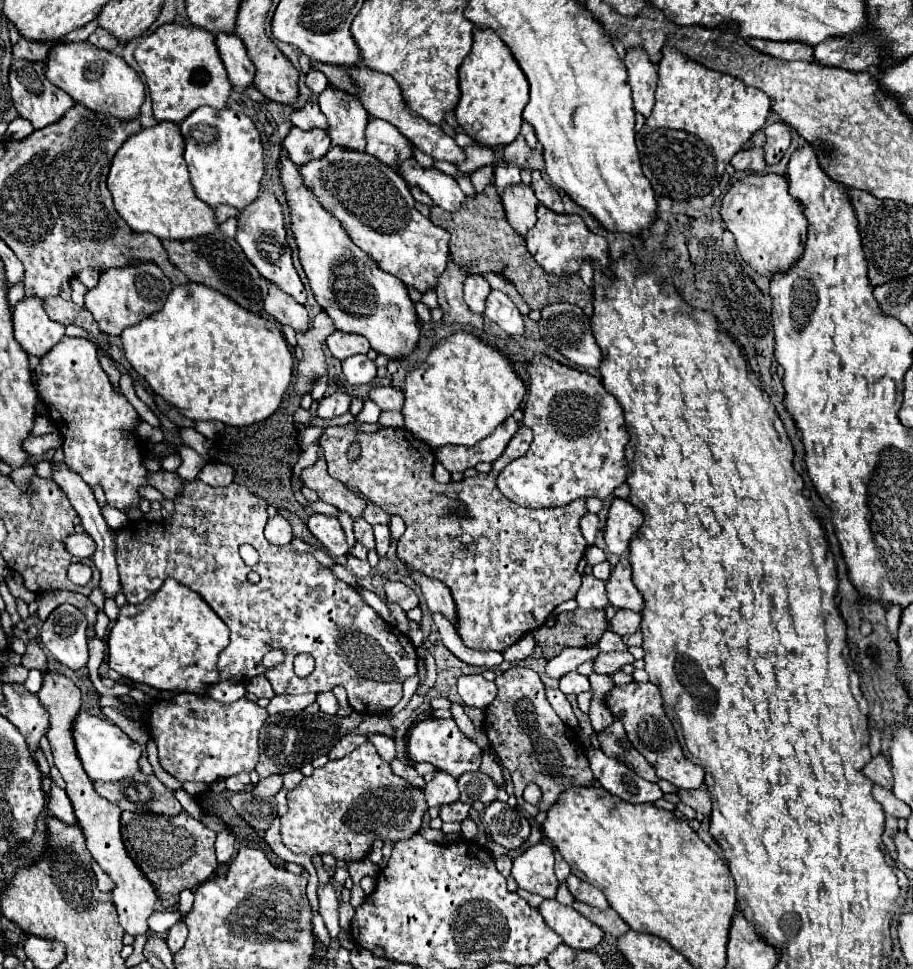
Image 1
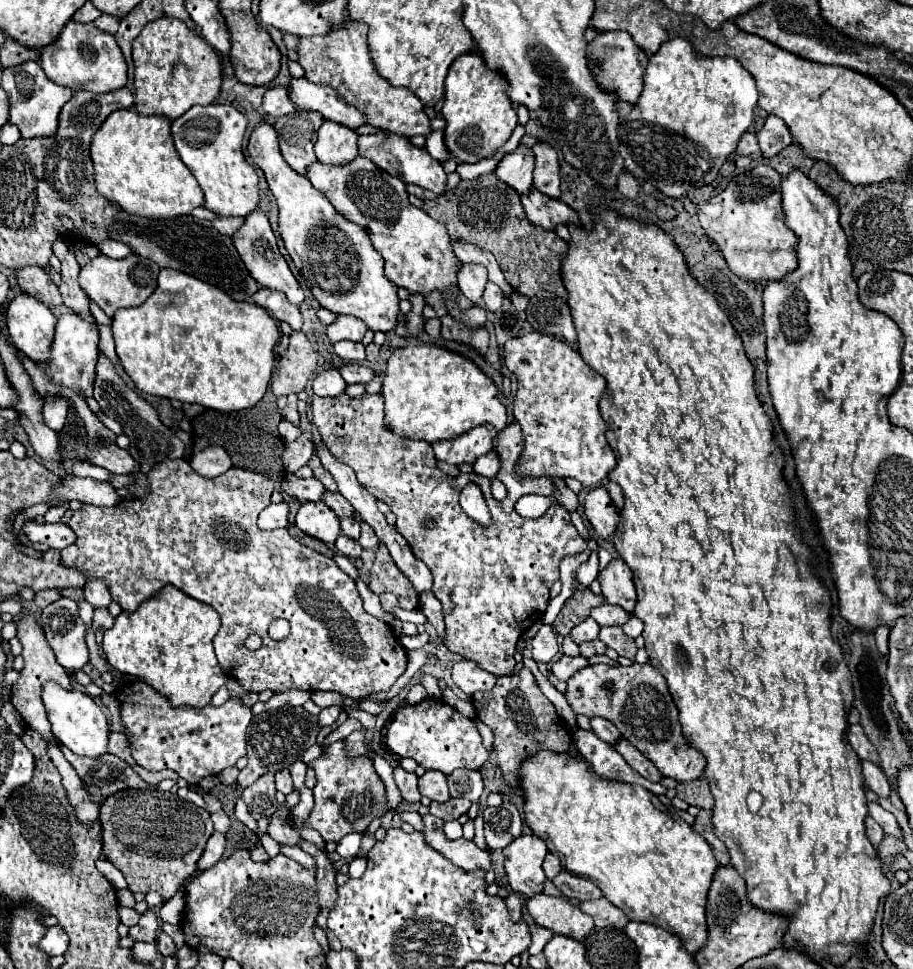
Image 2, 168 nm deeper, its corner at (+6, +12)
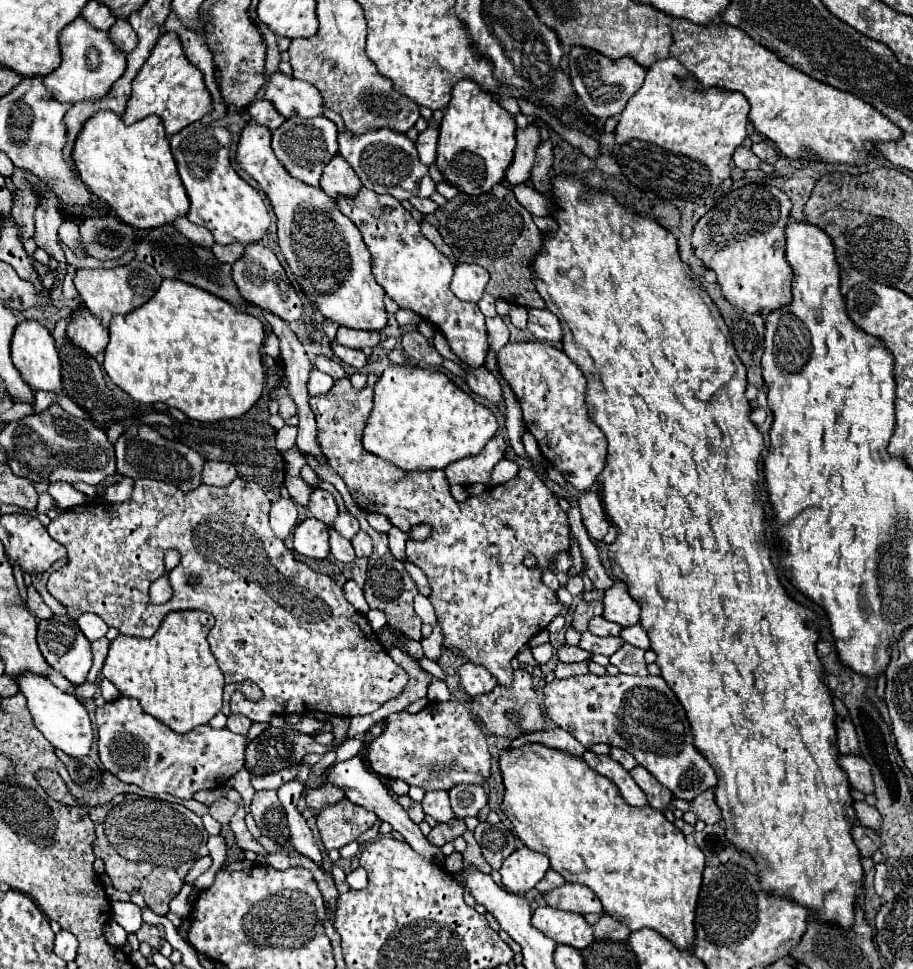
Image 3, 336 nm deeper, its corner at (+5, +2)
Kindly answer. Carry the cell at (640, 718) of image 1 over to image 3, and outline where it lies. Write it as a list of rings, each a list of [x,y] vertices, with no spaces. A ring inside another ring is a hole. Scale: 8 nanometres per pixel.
[[[573,675],[543,687],[547,715],[567,729],[583,747],[605,743],[631,753],[659,783],[683,801],[715,787],[715,771],[693,747],[691,725],[681,703],[661,677],[645,675]]]

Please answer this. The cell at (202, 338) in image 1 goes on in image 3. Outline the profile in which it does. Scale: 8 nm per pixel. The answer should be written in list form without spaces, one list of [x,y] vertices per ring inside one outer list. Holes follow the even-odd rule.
[[[163,279],[159,291],[147,305],[139,307],[139,311],[131,311],[131,315],[117,315],[111,319],[109,333],[111,341],[105,349],[103,367],[111,381],[139,403],[153,405],[163,401],[169,407],[181,409],[191,419],[223,421],[245,415],[263,395],[263,323],[207,291],[179,283],[177,279]]]

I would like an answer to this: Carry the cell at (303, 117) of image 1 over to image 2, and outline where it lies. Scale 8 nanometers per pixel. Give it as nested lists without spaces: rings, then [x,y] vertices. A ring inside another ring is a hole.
[[[270,87],[264,93],[262,109],[270,117],[282,117],[282,115],[290,115],[290,113],[296,111],[294,103],[290,101],[290,95],[288,95],[286,87]]]

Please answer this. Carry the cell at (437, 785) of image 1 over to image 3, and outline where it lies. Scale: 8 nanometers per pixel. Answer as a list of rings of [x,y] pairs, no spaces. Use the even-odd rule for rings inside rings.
[[[427,791],[421,805],[423,805],[423,811],[427,815],[431,815],[437,823],[445,823],[445,821],[455,817],[451,811],[451,805],[449,805],[447,791]]]

